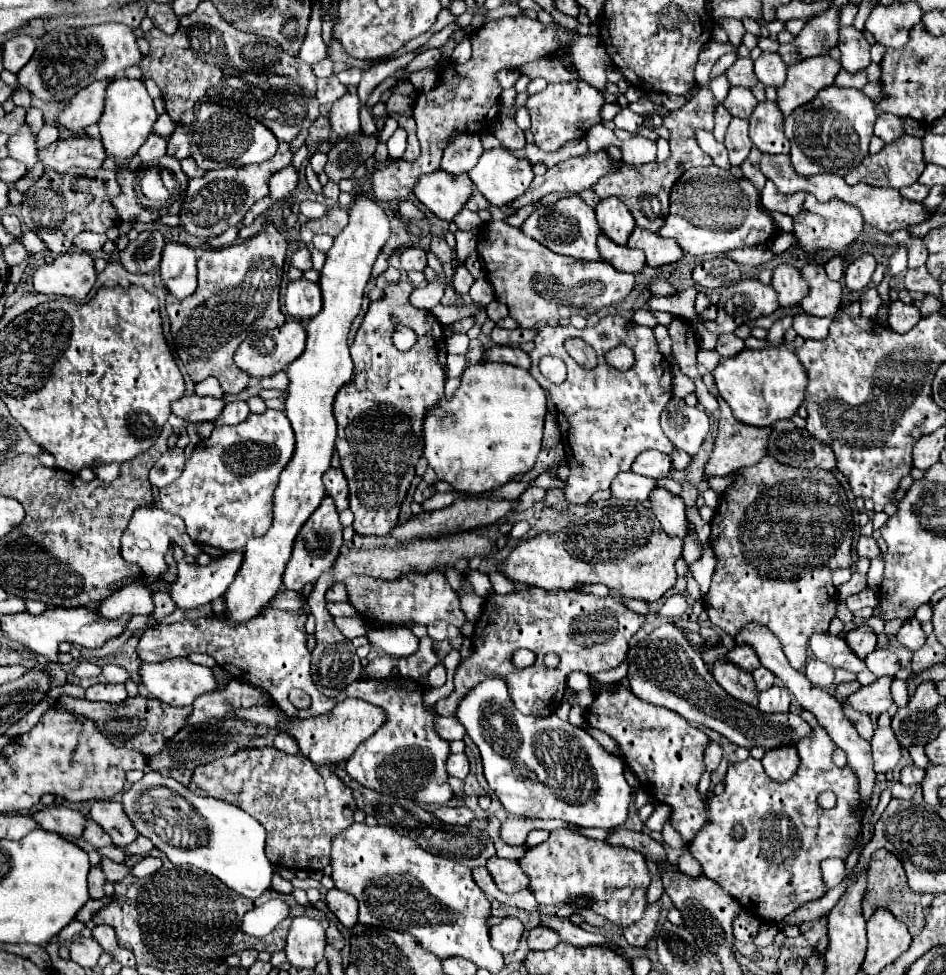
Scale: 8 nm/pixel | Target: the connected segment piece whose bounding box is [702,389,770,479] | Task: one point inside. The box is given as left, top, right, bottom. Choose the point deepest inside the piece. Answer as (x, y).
(737, 445)

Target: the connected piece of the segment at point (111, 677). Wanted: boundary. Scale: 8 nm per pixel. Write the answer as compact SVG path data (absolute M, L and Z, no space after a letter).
M106 663L106 665L102 667L102 675L104 675L104 679L106 679L108 683L124 683L124 681L128 681L128 677L130 677L124 667L112 665L112 663Z

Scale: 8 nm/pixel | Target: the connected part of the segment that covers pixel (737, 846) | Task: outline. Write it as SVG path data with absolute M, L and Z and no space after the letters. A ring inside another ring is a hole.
M802 711L802 719L806 719L812 727L812 737L798 741L800 765L794 777L786 783L776 783L764 773L758 759L732 763L726 771L724 793L718 797L706 797L708 823L688 843L688 851L698 859L706 877L714 879L726 893L730 893L746 913L768 925L780 925L796 909L820 899L828 891L822 881L820 863L826 857L844 857L858 831L858 823L852 817L852 807L858 803L854 773L850 773L848 767L840 769L832 763L832 751L836 745L830 743L830 737L826 737L826 731L814 721L814 717ZM822 791L836 793L836 805L832 809L822 809L818 805L818 795ZM734 823L742 823L746 829L742 841L734 841L730 835Z

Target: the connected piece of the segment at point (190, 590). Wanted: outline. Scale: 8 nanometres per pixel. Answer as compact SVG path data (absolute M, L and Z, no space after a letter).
M173 545L173 557L177 562L178 579L174 581L174 591L170 591L174 603L182 609L190 609L190 607L200 607L200 605L208 605L214 599L222 597L222 593L228 589L228 585L234 581L242 561L244 561L244 553L242 551L228 551L216 559L212 559L208 565L198 565L198 563L188 563L186 559L181 561L181 548Z

